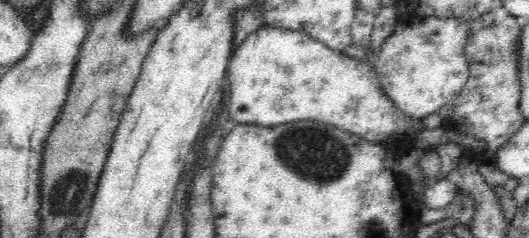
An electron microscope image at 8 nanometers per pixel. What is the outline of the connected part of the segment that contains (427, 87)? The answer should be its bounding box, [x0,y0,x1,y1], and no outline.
[375,17,470,119]

